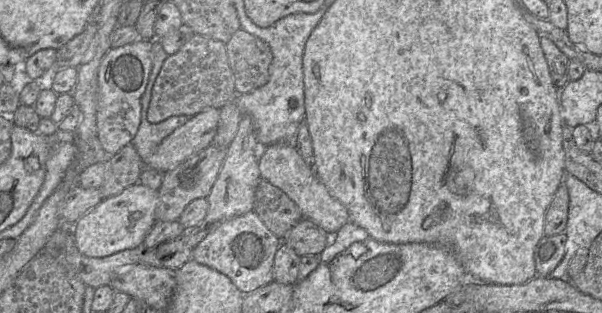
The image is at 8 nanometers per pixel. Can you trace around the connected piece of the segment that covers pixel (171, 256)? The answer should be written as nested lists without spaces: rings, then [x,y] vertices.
[[[176,238],[153,249],[146,249],[140,264],[177,270],[191,259],[192,250],[181,238]]]

